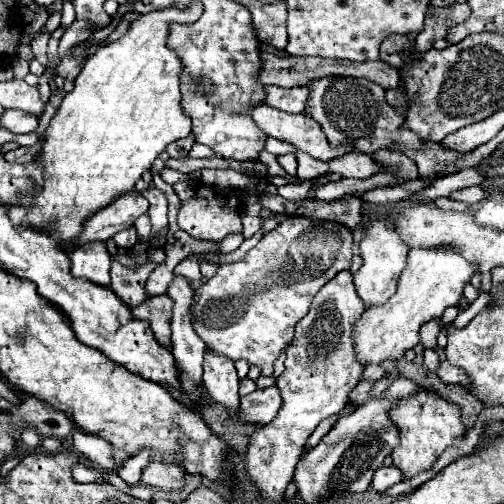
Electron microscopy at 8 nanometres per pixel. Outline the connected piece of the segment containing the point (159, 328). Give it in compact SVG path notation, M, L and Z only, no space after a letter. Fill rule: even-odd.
M162 294L156 298L148 298L144 304L138 304L136 308L132 308L132 316L136 316L136 320L148 322L156 340L164 348L172 348L172 340L170 340L172 304L174 300L168 294Z

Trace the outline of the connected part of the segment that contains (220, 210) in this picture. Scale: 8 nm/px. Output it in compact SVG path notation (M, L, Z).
M200 184L196 194L190 200L184 200L178 208L178 226L180 230L188 232L194 238L200 240L214 240L220 242L226 234L240 232L242 222L240 222L240 196L234 188L220 188L214 184Z

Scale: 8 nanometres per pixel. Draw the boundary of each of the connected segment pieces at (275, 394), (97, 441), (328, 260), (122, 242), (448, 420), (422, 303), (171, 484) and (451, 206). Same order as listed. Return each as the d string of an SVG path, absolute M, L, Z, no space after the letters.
M258 388L240 400L242 420L248 424L264 426L272 422L280 406L282 406L282 398L278 388Z
M76 430L72 434L74 438L74 448L86 458L90 460L96 468L104 468L104 470L118 470L120 464L114 464L110 454L112 454L112 446L102 440L100 436L92 436L88 432L82 432L82 430Z
M300 216L284 218L272 232L264 234L264 238L242 260L222 264L208 282L194 290L194 332L204 340L212 354L226 356L234 362L246 360L248 364L256 364L262 370L262 376L272 376L274 360L292 340L294 326L308 314L314 294L338 272L350 268L354 258L352 248L352 230L344 228L342 224L334 224L334 220L304 220Z
M128 228L124 232L118 232L114 236L114 242L118 248L132 248L136 242L138 242L138 234L136 234L136 228Z
M420 390L414 396L402 398L390 412L390 418L400 428L400 444L392 452L392 458L394 466L404 474L404 480L430 470L440 454L454 442L454 438L462 438L466 434L466 426L460 422L458 406L448 404L432 390Z
M412 248L396 294L382 306L366 308L364 316L356 322L354 338L360 364L378 364L384 358L400 360L404 350L418 344L418 330L422 324L440 318L448 306L458 306L464 286L470 284L474 274L476 264L464 260L454 248Z
M152 460L142 470L140 482L144 486L154 486L154 488L160 488L160 490L178 490L178 488L184 486L184 472L176 464Z
M440 198L436 200L436 206L442 208L442 210L456 210L456 212L468 212L468 206L466 204L460 204L460 202L454 202L450 198Z

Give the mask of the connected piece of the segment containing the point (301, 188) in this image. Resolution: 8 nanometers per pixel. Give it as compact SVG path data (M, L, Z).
M306 182L306 184L286 184L286 186L278 188L278 194L282 198L286 198L286 200L306 200L310 188L312 188L312 182Z

